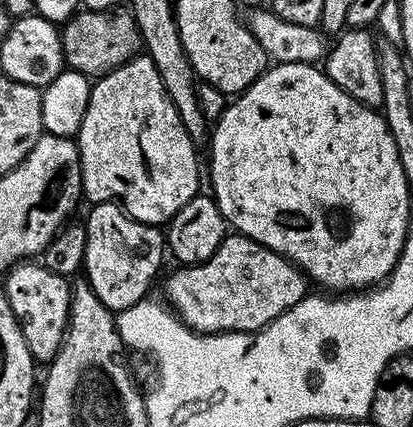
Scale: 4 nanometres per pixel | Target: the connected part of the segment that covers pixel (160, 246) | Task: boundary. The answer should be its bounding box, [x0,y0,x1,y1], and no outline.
[84,204,167,314]

